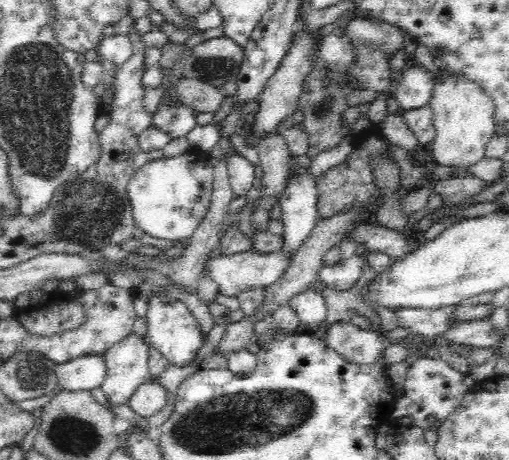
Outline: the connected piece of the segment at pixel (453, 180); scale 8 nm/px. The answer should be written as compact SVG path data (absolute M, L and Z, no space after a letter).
M473 175L466 177L451 177L433 183L432 191L440 194L445 205L458 207L465 199L471 199L485 189L486 181Z

